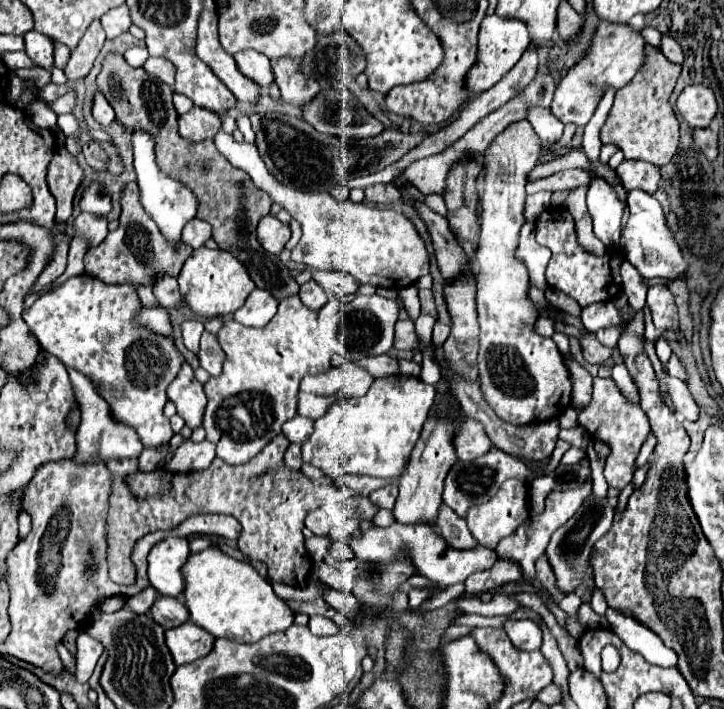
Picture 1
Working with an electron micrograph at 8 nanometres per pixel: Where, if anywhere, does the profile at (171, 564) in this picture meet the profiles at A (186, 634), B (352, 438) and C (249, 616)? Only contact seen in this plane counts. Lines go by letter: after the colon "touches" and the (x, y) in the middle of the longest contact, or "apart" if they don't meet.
A: apart
B: apart
C: touches (182, 575)

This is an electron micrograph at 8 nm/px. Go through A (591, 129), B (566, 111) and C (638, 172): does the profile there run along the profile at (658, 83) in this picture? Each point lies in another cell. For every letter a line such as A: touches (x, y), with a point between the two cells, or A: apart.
A: touches (606, 118)
B: touches (636, 71)
C: touches (643, 160)

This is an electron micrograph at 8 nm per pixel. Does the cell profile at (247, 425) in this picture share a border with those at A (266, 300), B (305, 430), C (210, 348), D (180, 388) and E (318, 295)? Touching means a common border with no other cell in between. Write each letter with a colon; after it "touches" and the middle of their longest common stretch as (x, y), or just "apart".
A: touches (255, 326)
B: touches (286, 421)
C: touches (224, 355)
D: touches (205, 404)
E: touches (304, 304)

